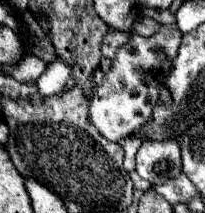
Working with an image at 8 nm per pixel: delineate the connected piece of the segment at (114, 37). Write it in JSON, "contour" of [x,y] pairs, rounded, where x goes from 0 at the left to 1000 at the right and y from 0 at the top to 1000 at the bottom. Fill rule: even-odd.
{"contour":[[[527,136],[507,192],[493,202],[498,263],[546,277],[585,221],[605,221],[615,202],[634,202],[644,183],[644,146],[566,146],[566,136]]]}

